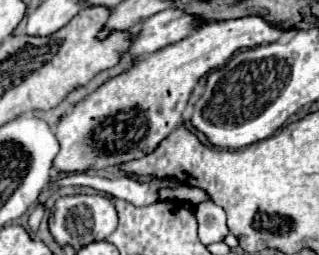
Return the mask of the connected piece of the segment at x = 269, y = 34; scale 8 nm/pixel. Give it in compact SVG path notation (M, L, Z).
M262 17L212 21L174 45L150 53L148 57L138 57L130 69L102 83L60 119L56 125L60 151L54 157L54 167L58 171L74 173L106 169L144 157L154 151L172 129L184 123L182 111L202 75L224 67L236 51L272 43L280 35L284 35L284 31L268 25Z

